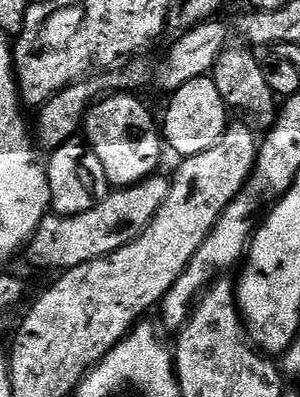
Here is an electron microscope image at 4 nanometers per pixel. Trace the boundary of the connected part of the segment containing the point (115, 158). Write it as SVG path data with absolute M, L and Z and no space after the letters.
M126 90L103 95L101 99L90 105L84 121L85 143L90 145L96 158L100 158L100 166L104 166L107 185L115 189L131 188L133 184L143 184L148 177L155 175L159 171L158 163L162 160L162 148L164 152L164 136L159 125L158 128L154 125L154 116L146 109L145 102L137 100L134 96L137 95Z

